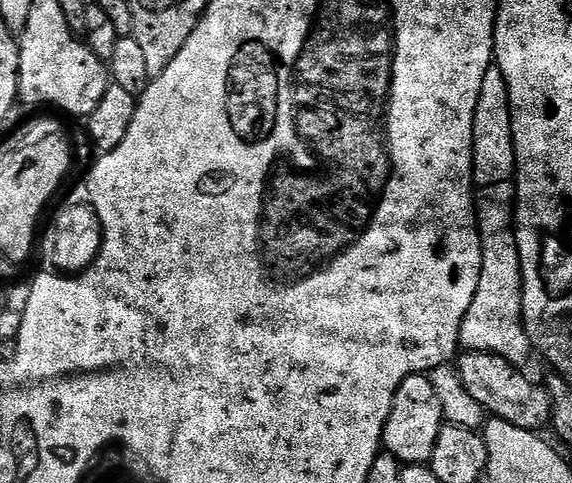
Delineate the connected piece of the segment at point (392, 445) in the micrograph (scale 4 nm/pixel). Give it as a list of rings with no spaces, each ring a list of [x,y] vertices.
[[[411,374],[397,388],[389,420],[383,426],[382,445],[400,464],[427,464],[433,456],[437,436],[445,425],[441,412],[441,400],[433,392],[433,384],[427,374]]]

